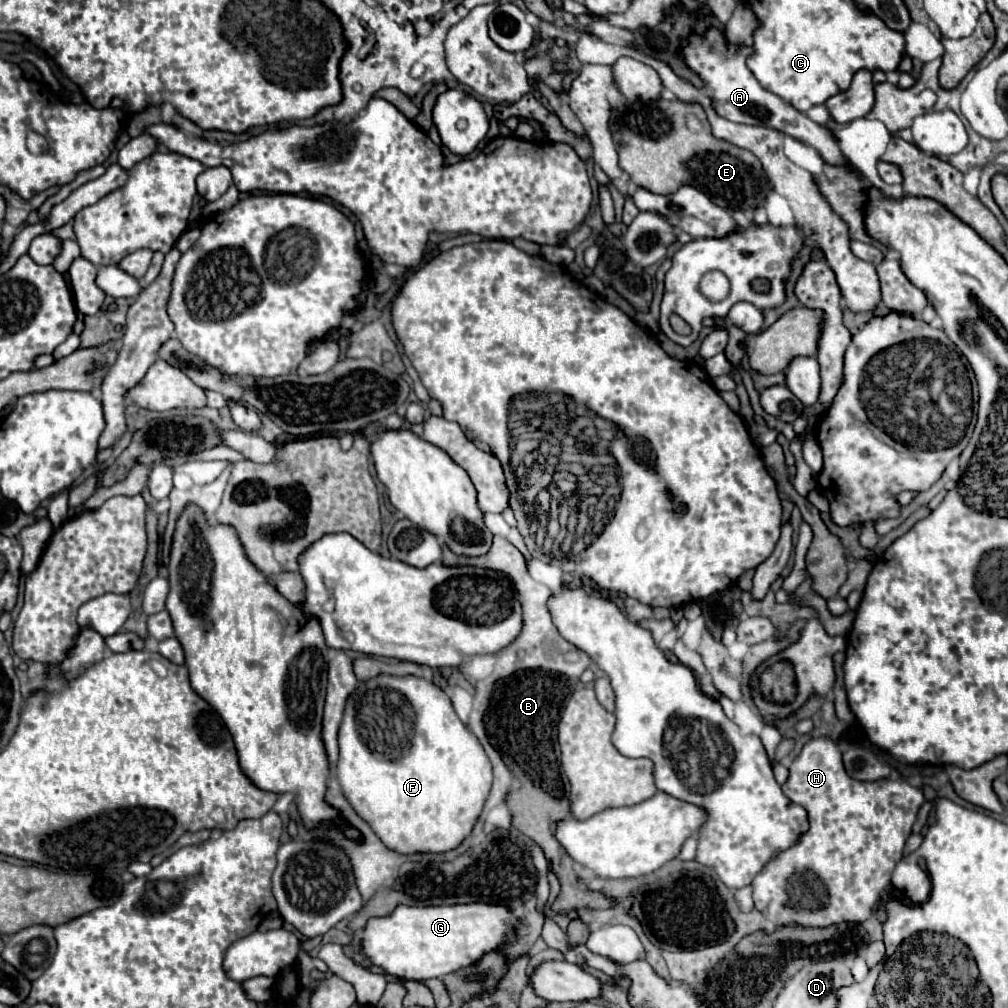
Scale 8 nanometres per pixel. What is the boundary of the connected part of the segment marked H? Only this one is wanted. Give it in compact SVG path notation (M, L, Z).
M829 738L809 740L801 754L789 766L789 780L783 784L785 796L803 806L809 814L809 830L801 840L773 858L753 880L755 908L777 926L801 924L801 926L831 926L839 922L863 922L873 914L883 894L891 888L891 872L903 856L905 840L911 834L915 816L925 802L923 792L913 788L903 778L899 780L875 780L859 782L847 776L841 752Z

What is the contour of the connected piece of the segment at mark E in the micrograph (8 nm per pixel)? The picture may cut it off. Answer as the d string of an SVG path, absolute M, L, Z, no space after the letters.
M649 100L649 102L633 102L623 112L611 108L611 134L615 140L615 148L619 154L619 168L629 174L631 182L641 188L647 188L655 194L673 194L677 188L689 184L693 188L703 190L717 206L731 210L745 210L763 204L763 198L769 188L769 180L761 168L761 162L755 154L727 140L719 140L711 134L709 126L703 126L701 132L691 132L687 128L685 116L691 104L683 104L681 100Z

